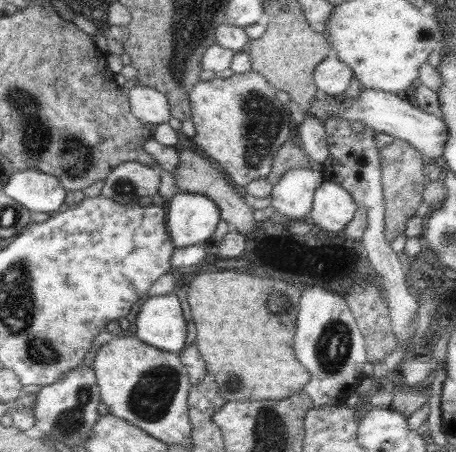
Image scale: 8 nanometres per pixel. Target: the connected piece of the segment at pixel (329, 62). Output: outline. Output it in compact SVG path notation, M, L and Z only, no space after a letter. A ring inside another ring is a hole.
M332 54L327 56L313 73L318 93L322 92L330 96L341 95L343 91L346 91L350 86L351 77L352 71L349 66Z

